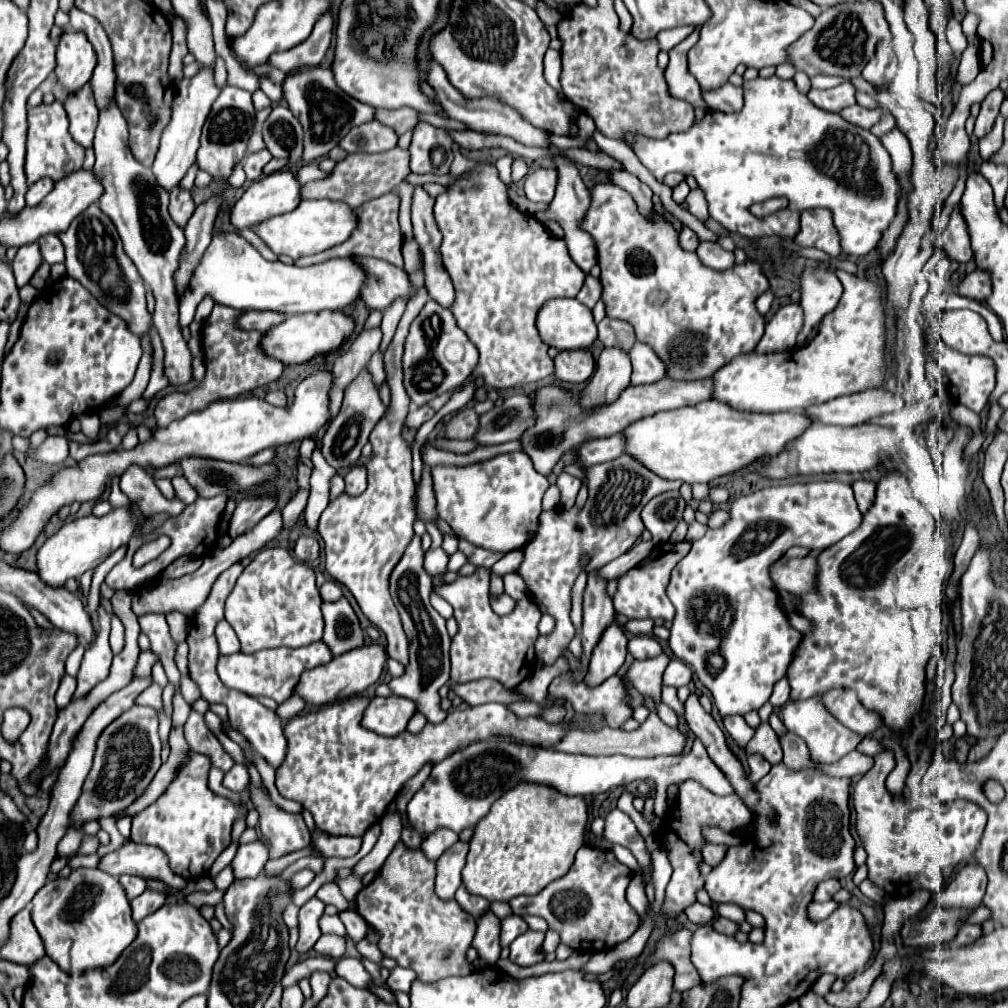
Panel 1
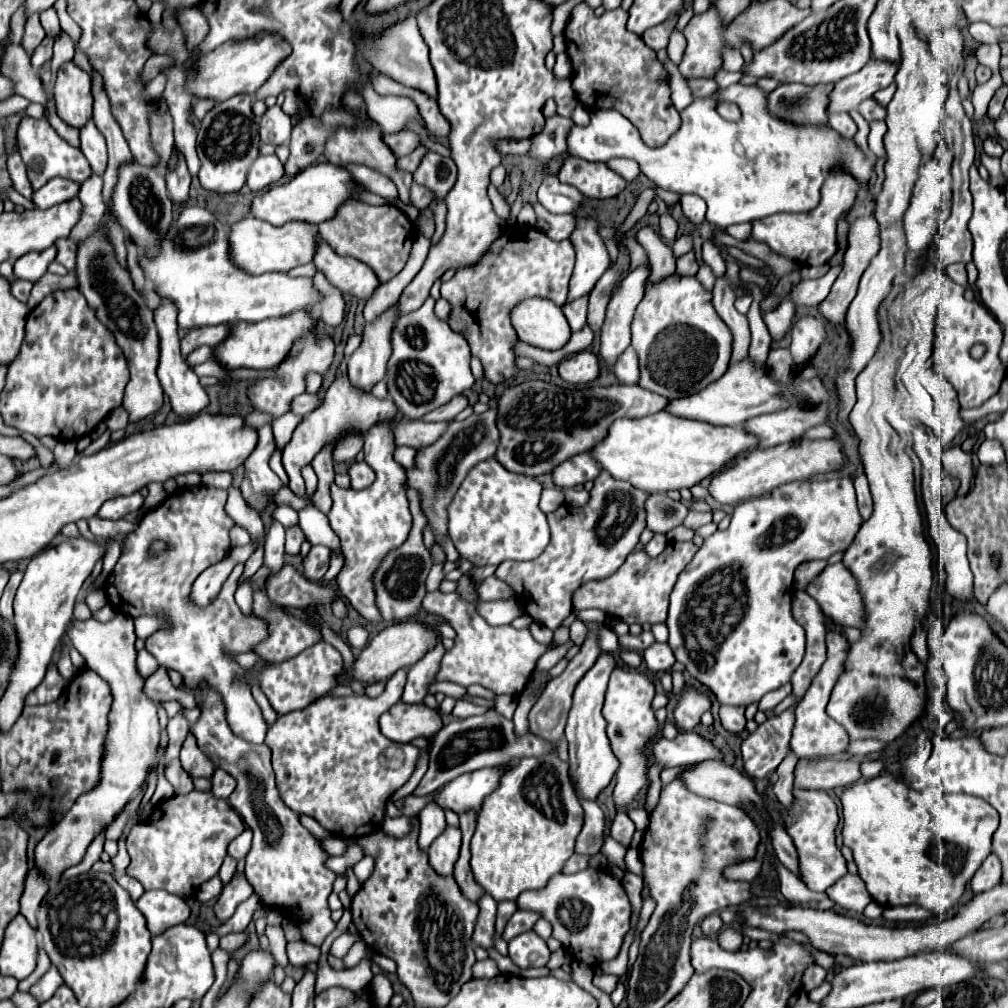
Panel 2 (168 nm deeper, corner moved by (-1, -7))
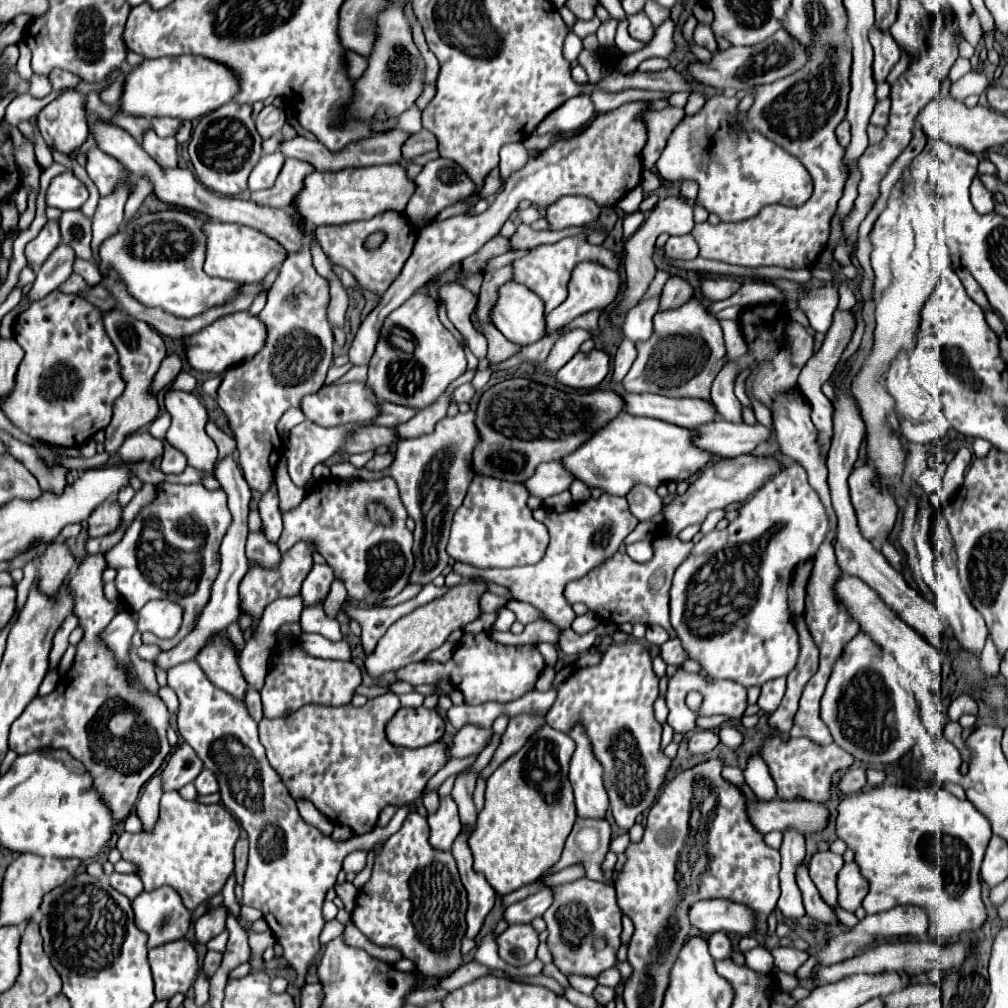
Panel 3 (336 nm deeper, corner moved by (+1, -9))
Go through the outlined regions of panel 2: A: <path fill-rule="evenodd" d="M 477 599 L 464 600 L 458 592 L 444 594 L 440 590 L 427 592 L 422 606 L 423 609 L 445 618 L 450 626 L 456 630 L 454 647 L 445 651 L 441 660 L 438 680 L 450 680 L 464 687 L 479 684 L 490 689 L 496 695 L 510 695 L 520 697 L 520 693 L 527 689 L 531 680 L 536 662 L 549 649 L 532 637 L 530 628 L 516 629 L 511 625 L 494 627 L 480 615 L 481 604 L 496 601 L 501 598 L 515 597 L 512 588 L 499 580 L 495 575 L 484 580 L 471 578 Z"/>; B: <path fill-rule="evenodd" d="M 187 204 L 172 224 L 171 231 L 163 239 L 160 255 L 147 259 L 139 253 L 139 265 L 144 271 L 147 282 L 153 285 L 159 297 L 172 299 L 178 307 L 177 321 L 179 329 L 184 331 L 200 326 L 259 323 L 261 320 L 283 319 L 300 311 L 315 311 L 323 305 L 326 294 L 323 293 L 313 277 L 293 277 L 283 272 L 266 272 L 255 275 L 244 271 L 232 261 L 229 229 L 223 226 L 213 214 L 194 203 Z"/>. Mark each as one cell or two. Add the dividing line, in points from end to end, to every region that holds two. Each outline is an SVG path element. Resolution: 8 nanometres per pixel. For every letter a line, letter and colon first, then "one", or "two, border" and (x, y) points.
A: one
B: one

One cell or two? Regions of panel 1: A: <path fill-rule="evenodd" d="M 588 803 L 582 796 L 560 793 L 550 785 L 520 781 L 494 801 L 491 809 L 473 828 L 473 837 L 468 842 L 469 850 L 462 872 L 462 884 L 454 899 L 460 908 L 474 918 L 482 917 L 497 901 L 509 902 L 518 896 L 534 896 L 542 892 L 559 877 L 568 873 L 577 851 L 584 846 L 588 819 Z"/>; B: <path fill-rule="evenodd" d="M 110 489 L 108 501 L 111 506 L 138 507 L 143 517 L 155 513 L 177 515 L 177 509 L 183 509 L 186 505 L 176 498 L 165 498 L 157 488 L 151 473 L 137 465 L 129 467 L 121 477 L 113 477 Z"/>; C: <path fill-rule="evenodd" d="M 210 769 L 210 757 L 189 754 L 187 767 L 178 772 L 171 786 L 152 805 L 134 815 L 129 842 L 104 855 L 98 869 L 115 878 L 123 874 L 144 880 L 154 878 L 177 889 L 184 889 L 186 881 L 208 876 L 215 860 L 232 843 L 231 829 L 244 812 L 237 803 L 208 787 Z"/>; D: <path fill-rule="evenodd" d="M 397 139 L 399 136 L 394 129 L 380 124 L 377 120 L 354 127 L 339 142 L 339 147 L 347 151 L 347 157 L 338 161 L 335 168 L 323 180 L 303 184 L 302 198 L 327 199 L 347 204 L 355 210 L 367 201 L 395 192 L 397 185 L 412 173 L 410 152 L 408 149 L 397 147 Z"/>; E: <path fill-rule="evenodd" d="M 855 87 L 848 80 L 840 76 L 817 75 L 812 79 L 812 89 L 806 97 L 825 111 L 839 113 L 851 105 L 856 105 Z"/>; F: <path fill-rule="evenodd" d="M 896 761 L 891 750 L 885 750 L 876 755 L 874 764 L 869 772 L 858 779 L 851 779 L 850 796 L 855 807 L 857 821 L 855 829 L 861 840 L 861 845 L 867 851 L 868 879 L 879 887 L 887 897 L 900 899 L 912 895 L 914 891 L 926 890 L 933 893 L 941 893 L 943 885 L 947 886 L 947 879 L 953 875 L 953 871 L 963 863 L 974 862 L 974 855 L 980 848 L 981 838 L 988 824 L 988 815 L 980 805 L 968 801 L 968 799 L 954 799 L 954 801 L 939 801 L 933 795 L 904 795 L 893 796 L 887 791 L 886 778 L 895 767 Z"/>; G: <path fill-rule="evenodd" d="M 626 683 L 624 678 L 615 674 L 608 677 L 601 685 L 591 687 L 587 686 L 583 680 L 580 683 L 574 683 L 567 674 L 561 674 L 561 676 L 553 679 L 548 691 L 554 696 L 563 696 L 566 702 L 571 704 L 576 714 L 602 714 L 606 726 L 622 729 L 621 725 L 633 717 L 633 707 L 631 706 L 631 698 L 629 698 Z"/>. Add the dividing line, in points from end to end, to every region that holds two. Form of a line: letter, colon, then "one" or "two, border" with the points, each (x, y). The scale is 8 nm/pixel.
A: two, border (462, 883), (473, 895), (482, 896), (490, 903)
B: two, border (120, 477), (118, 488), (132, 505)
C: two, border (130, 840), (159, 848), (165, 855), (169, 867), (186, 880)
D: two, border (396, 147), (383, 152), (355, 151), (347, 154)
E: two, border (844, 81), (829, 88), (812, 88)
F: one
G: one

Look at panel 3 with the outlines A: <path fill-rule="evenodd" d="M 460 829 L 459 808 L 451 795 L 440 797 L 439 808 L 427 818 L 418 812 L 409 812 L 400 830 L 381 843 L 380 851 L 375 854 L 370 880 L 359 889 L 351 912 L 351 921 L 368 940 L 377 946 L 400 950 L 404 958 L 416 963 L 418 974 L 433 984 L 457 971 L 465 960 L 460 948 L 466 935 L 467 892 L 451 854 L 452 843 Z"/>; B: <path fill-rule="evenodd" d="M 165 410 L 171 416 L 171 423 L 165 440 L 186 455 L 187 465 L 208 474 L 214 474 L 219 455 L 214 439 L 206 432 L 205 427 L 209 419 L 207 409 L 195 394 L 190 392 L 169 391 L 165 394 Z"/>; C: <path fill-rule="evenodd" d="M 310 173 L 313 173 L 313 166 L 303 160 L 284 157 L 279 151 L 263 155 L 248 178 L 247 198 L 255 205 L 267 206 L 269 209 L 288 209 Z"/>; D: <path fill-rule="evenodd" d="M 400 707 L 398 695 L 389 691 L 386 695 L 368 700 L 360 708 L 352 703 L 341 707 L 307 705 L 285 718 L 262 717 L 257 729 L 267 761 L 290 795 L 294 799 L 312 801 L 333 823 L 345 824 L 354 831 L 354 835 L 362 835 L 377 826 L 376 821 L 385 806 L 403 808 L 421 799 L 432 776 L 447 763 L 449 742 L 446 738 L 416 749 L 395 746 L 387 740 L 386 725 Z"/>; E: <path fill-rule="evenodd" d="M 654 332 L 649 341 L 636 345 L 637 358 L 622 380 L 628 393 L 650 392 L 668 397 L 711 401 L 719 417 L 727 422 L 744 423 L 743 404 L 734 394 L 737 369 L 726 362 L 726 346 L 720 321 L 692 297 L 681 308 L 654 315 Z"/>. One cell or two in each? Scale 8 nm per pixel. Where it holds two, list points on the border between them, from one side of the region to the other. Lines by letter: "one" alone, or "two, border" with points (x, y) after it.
A: two, border (427, 818), (429, 843), (438, 849), (450, 851)
B: one
C: two, border (285, 157), (281, 170), (270, 187), (248, 193)
D: one
E: two, border (726, 362), (711, 382), (711, 400)

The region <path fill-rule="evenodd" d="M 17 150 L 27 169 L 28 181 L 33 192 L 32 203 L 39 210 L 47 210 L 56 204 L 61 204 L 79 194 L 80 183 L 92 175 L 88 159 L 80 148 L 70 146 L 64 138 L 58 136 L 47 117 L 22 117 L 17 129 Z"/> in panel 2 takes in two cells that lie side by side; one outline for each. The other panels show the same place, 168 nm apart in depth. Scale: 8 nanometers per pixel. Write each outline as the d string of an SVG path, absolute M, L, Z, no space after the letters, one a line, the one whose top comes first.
M22 117L17 129L17 150L27 169L28 181L34 191L42 188L49 180L55 177L68 178L76 183L86 181L92 175L88 159L82 154L80 148L70 146L64 138L58 136L47 117Z
M55 177L42 188L33 192L32 203L39 210L47 210L56 204L61 204L79 194L80 183L68 178Z

